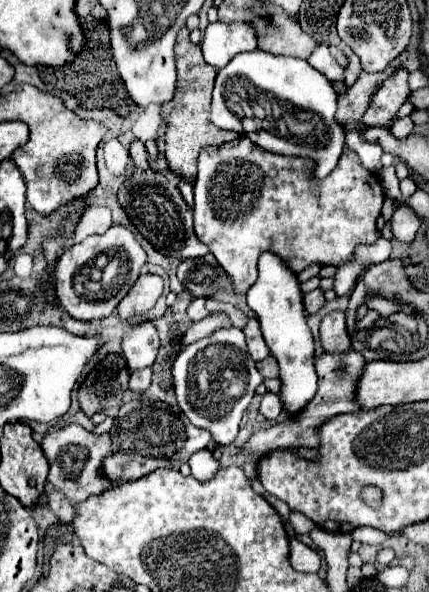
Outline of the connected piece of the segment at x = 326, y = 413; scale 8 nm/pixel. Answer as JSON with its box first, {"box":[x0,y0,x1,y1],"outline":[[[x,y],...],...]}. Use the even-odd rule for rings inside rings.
{"box":[238,351,366,455],"outline":[[[350,351],[350,353],[344,353],[344,355],[324,353],[322,357],[316,359],[316,373],[318,373],[318,393],[316,393],[316,397],[296,417],[288,417],[282,423],[260,429],[238,449],[244,455],[252,455],[252,453],[266,455],[272,449],[286,449],[290,445],[304,445],[304,447],[316,449],[320,445],[318,427],[322,423],[326,423],[326,419],[332,419],[332,417],[342,415],[342,413],[358,413],[360,411],[358,403],[354,399],[354,391],[356,391],[356,381],[360,377],[364,365],[366,365],[364,357],[356,351]]]}

